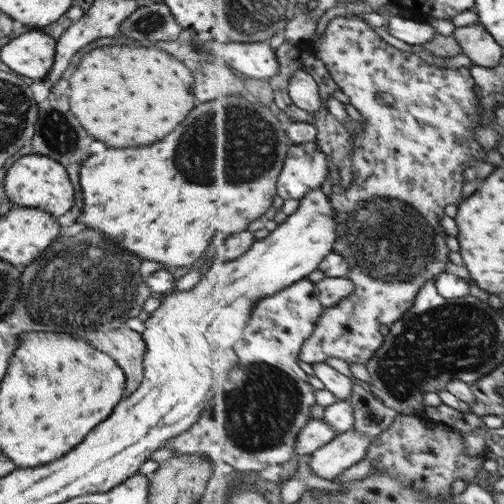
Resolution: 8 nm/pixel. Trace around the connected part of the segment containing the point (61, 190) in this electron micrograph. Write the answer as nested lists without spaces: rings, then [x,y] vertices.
[[[29,154],[9,161],[9,168],[3,178],[3,190],[8,200],[20,208],[35,208],[47,212],[51,217],[61,217],[71,206],[71,184],[67,180],[65,168],[47,156]]]

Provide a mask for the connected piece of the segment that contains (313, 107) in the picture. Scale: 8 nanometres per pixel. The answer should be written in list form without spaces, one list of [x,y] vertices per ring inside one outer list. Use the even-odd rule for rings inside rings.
[[[303,69],[295,70],[289,78],[289,96],[295,106],[306,112],[315,113],[321,110],[315,79]]]

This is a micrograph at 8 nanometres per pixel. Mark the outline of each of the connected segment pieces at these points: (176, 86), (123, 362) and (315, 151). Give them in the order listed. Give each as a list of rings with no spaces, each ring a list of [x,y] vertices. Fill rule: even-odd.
[[[125,46],[97,48],[81,58],[79,68],[75,68],[69,78],[69,110],[91,138],[103,142],[109,148],[147,146],[169,134],[189,114],[195,104],[195,98],[189,92],[191,82],[191,72],[165,52]]]
[[[127,326],[110,331],[93,331],[87,334],[87,342],[104,352],[119,365],[124,374],[123,396],[129,396],[139,386],[142,378],[142,362],[145,354],[145,341],[141,335]]]
[[[316,141],[305,145],[293,145],[288,153],[286,163],[278,180],[278,196],[281,199],[302,200],[307,193],[321,189],[323,182],[328,182],[329,168],[327,168],[327,156],[320,150]]]

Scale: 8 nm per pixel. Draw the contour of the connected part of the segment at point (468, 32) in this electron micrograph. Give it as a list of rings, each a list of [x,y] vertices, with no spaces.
[[[481,24],[456,27],[454,37],[459,40],[463,53],[473,60],[474,65],[495,68],[501,64],[503,48]]]

